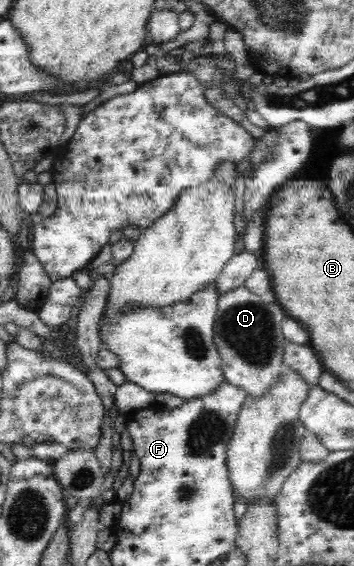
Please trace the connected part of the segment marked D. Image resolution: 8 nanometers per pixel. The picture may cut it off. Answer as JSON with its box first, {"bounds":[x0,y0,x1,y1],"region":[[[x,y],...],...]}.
{"bounds":[214,285,285,397],"region":[[[244,285],[220,295],[214,323],[214,338],[221,358],[221,369],[225,381],[238,387],[248,397],[265,395],[284,368],[285,338],[282,334],[284,311],[278,304],[268,304]]]}

